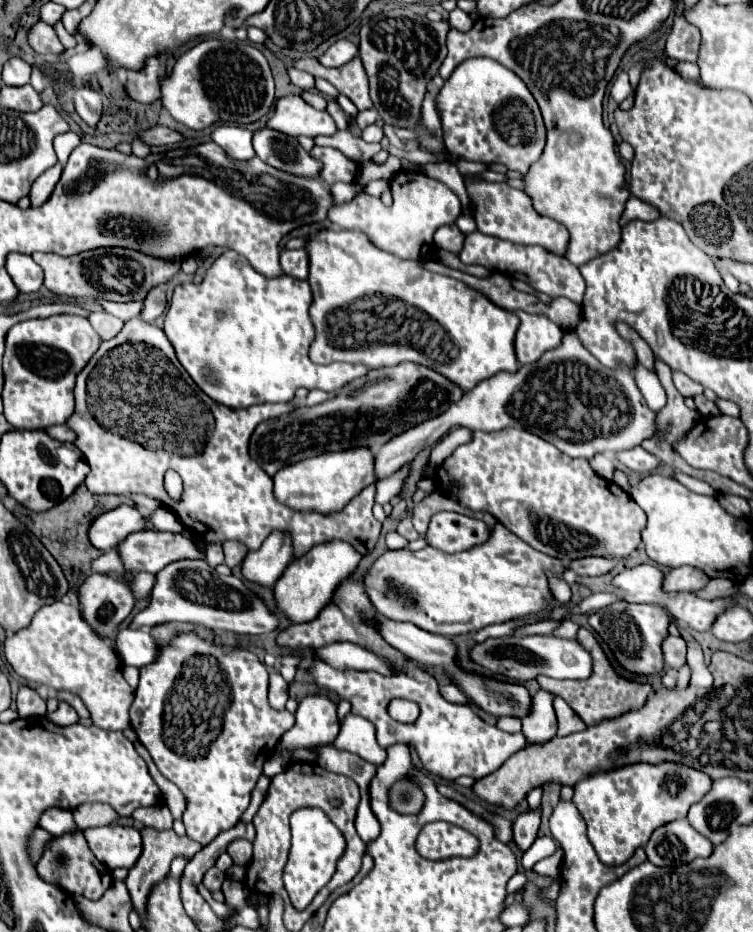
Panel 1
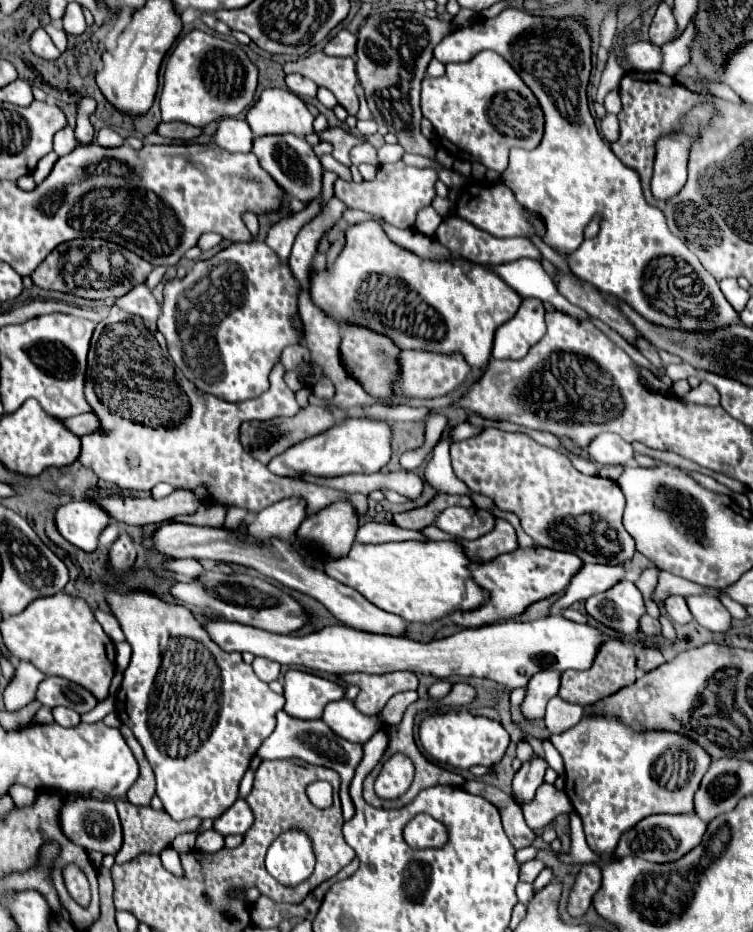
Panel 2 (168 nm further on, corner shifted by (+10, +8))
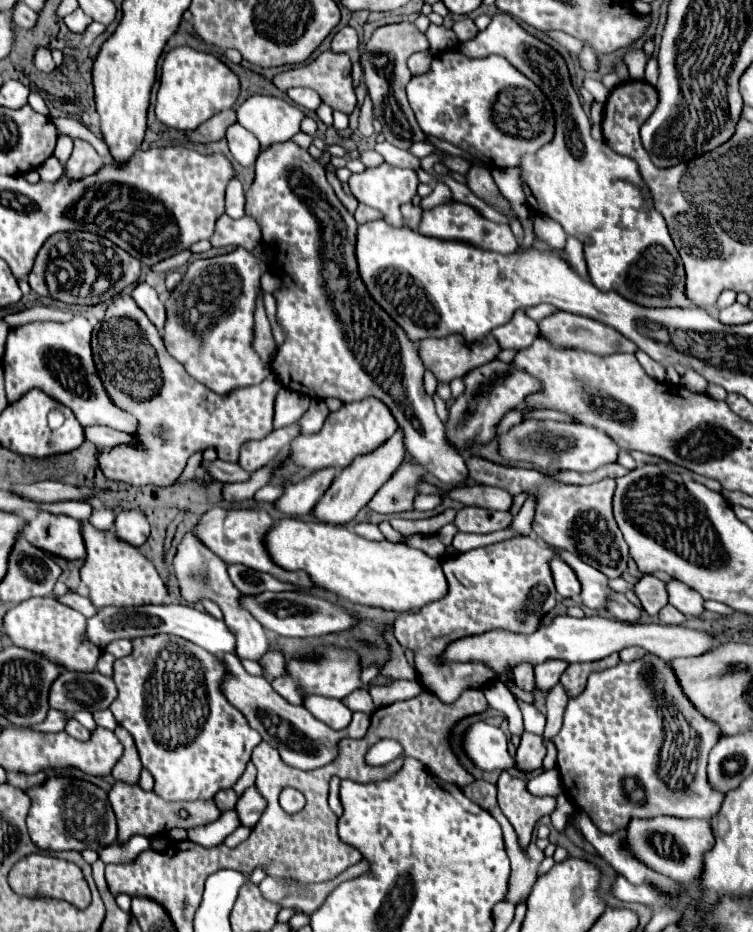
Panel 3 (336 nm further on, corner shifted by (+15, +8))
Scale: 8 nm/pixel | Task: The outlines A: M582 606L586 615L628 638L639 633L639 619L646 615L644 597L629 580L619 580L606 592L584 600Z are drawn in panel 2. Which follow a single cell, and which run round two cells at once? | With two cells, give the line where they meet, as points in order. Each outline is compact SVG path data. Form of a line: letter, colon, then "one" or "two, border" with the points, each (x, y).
A: one

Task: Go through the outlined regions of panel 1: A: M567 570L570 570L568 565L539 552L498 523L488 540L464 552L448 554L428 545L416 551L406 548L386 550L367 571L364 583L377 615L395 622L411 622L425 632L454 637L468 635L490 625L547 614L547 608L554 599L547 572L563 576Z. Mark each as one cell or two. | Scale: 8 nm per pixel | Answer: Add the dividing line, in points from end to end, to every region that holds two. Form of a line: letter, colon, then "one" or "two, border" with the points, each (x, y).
A: one

